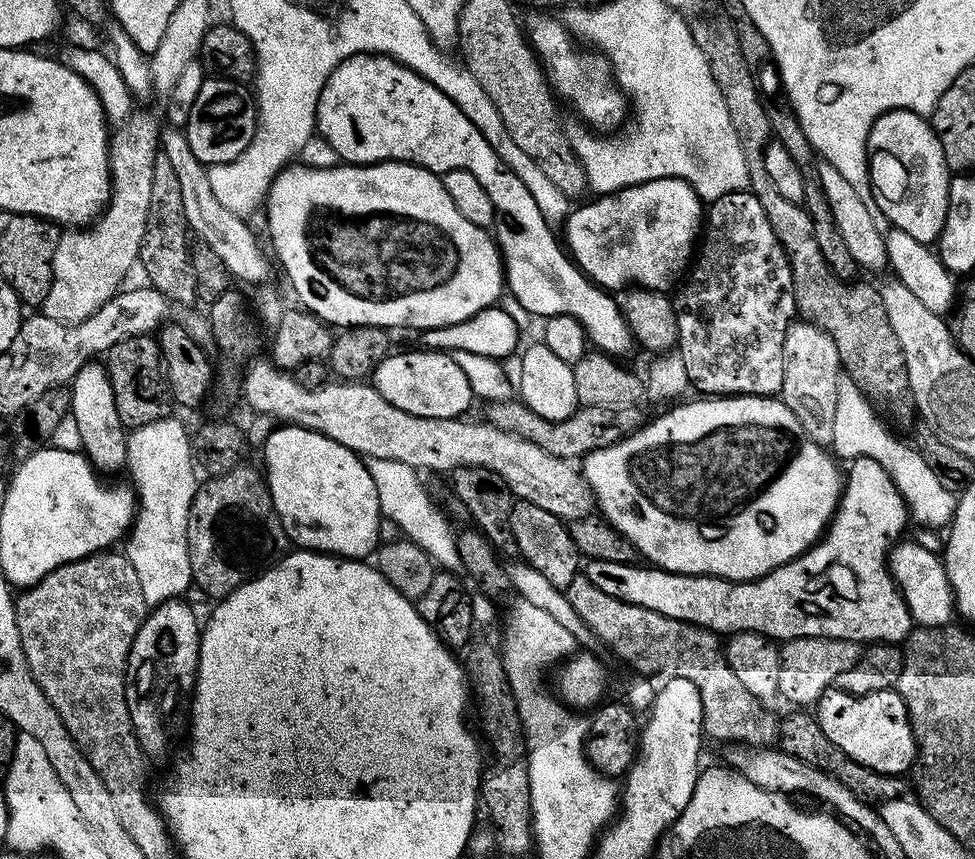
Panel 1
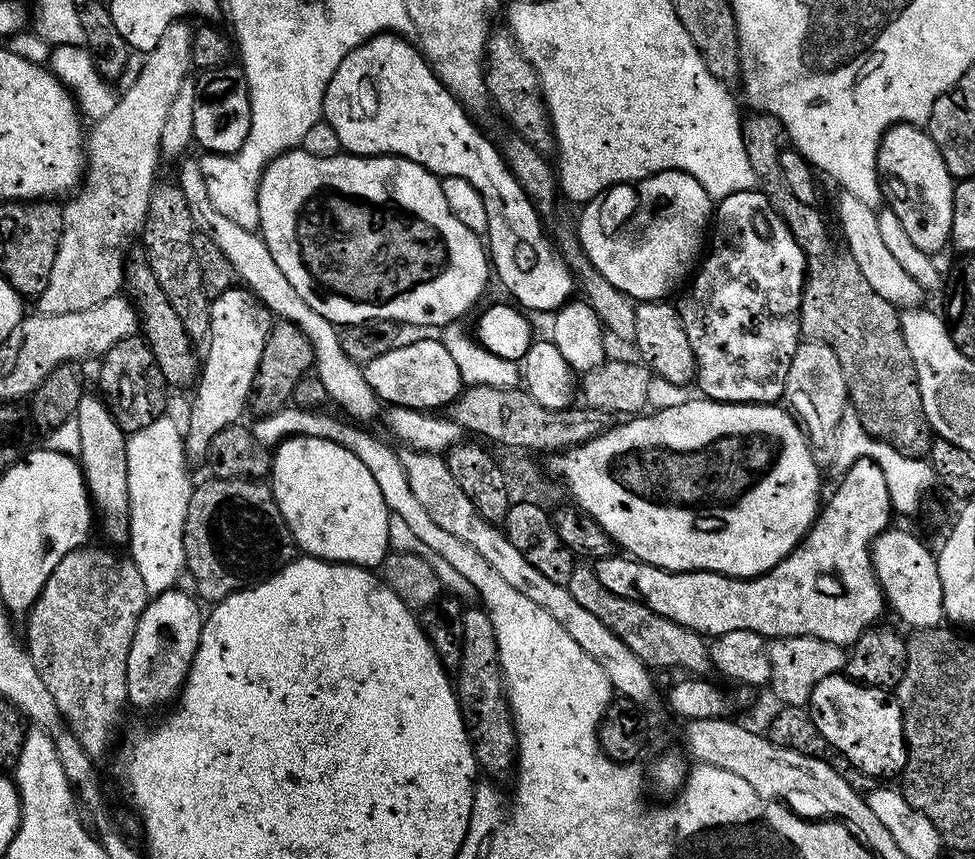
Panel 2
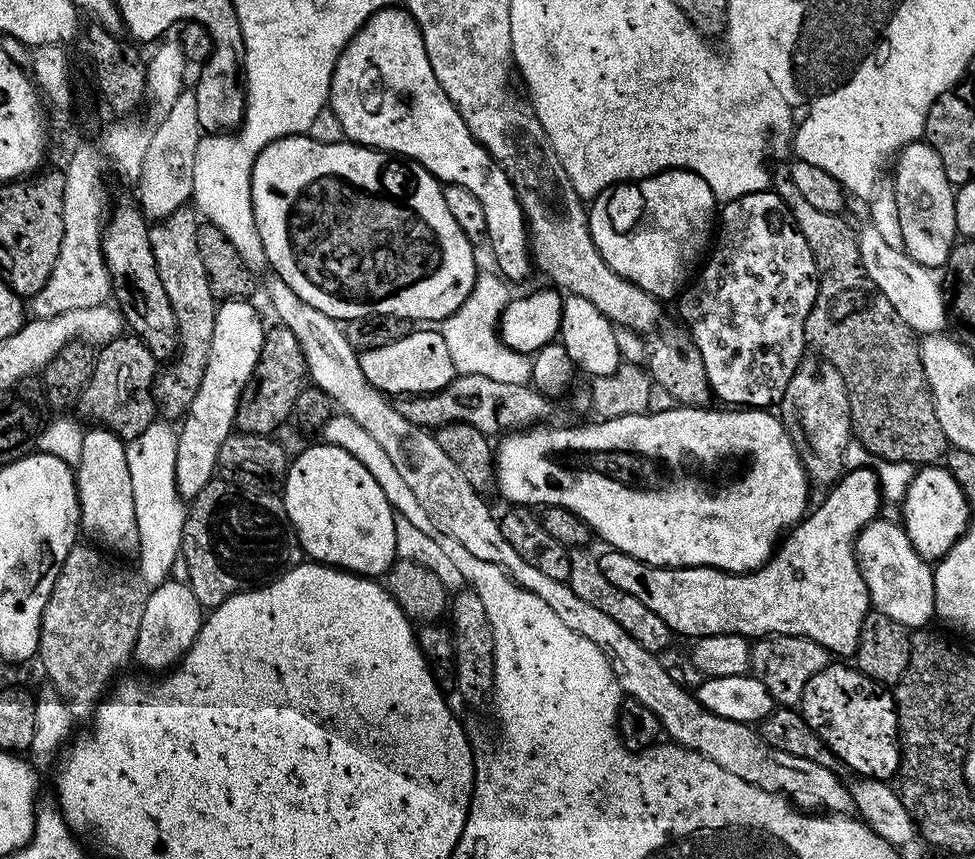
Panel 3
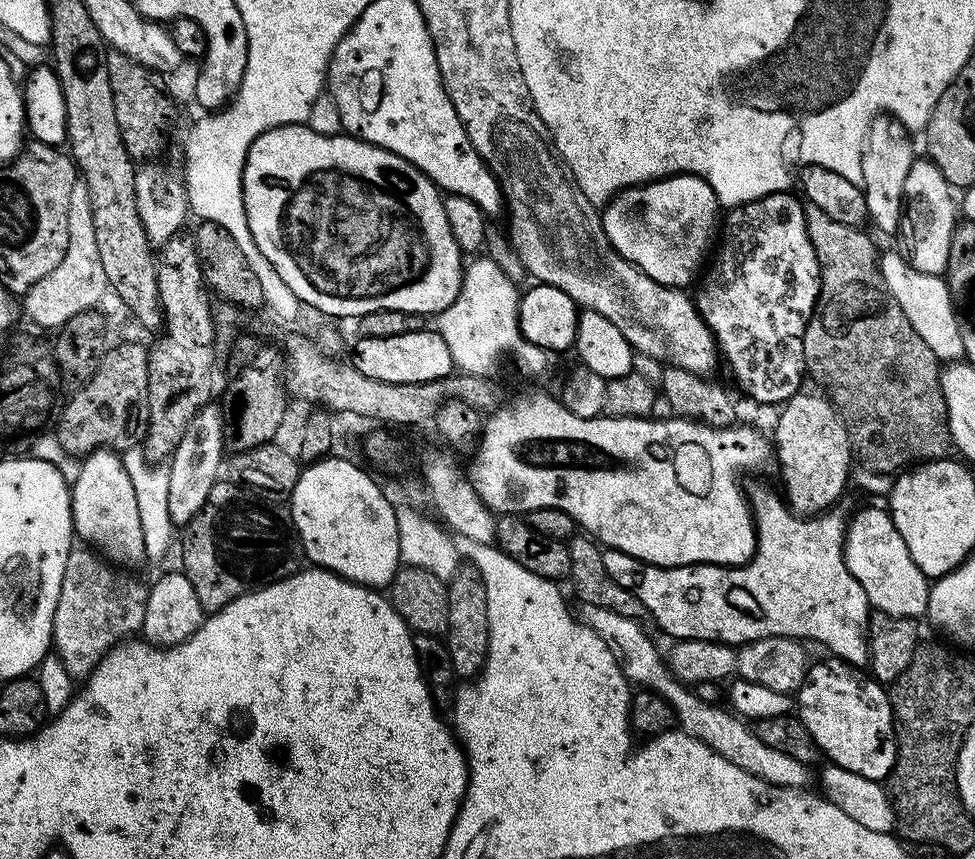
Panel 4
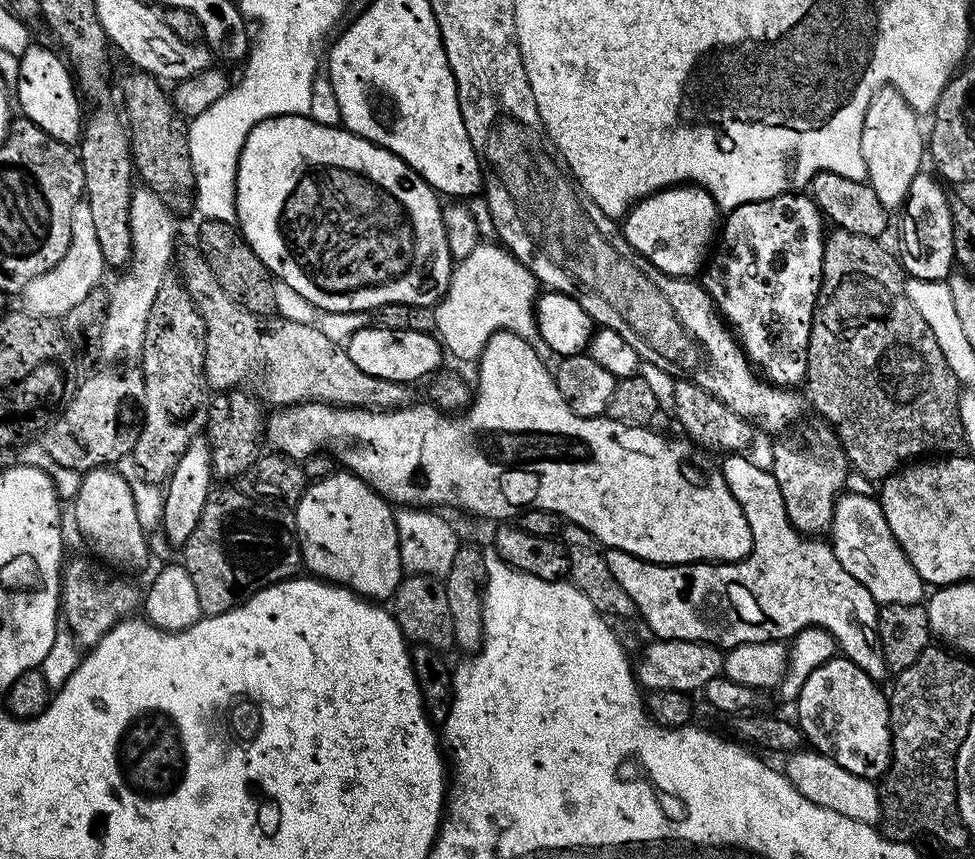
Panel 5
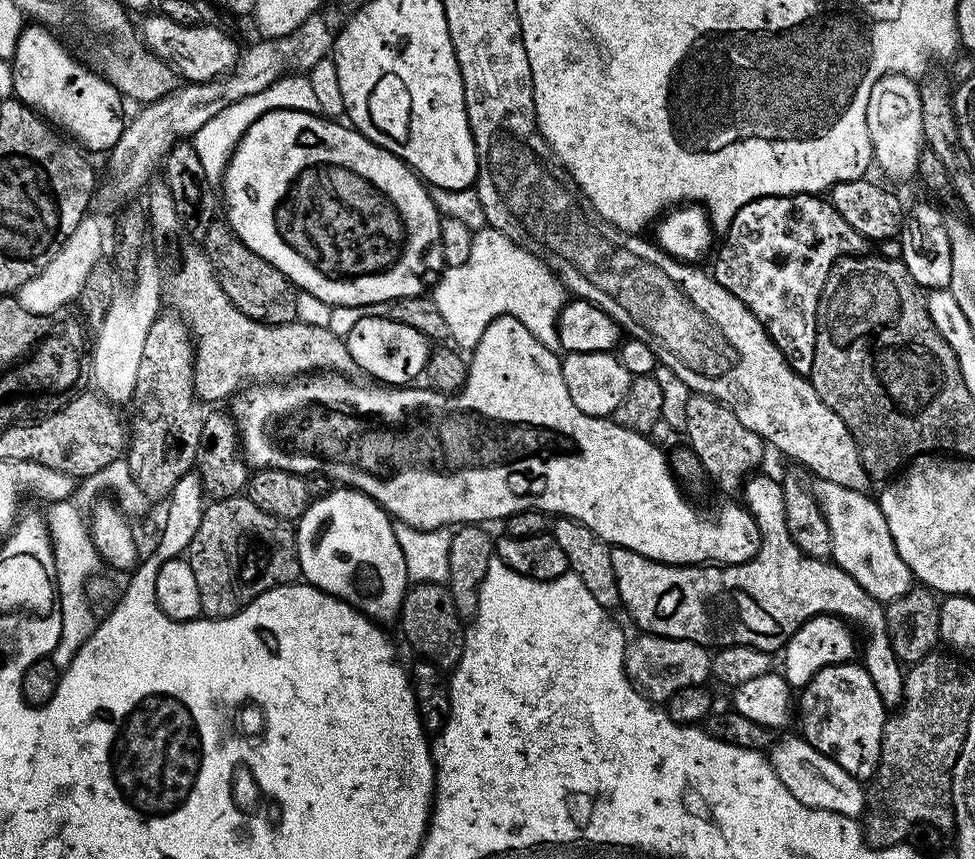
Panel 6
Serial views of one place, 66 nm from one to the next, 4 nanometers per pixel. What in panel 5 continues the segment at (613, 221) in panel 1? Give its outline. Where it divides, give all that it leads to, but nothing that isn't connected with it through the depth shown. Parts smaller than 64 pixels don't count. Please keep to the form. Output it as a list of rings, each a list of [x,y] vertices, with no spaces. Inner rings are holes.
[[[673,186],[660,192],[653,192],[645,200],[639,200],[628,209],[622,220],[622,231],[626,242],[640,256],[645,256],[658,270],[667,276],[695,277],[696,271],[705,267],[714,244],[714,233],[718,228],[718,209],[714,198],[705,188],[699,186]]]

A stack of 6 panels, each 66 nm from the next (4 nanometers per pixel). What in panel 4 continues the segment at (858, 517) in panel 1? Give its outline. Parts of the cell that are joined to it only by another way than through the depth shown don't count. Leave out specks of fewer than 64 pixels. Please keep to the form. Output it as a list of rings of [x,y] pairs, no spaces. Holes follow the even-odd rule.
[[[760,488],[756,493],[751,493],[750,504],[754,509],[754,519],[756,522],[756,552],[752,559],[746,564],[737,564],[735,566],[725,566],[723,564],[683,564],[680,568],[663,568],[657,564],[647,564],[644,560],[634,558],[630,554],[620,552],[616,548],[604,548],[604,557],[602,558],[602,566],[606,566],[606,574],[610,574],[610,578],[614,578],[614,582],[618,582],[618,586],[622,586],[626,590],[630,590],[630,594],[634,594],[634,598],[638,598],[638,602],[642,602],[645,613],[665,632],[668,636],[673,636],[673,641],[681,640],[717,640],[720,644],[730,644],[739,646],[741,644],[749,644],[751,640],[758,638],[770,638],[771,636],[790,636],[793,640],[801,642],[809,642],[808,640],[817,640],[820,644],[825,644],[829,648],[833,657],[842,659],[847,664],[855,664],[864,666],[868,664],[868,618],[870,615],[870,605],[866,598],[866,590],[862,590],[862,586],[858,582],[858,578],[854,578],[854,574],[850,574],[850,570],[844,561],[844,537],[848,530],[848,520],[846,516],[840,513],[840,510],[829,510],[821,512],[819,516],[809,516],[807,518],[796,515],[787,503],[782,499],[781,493],[776,492],[772,488]]]

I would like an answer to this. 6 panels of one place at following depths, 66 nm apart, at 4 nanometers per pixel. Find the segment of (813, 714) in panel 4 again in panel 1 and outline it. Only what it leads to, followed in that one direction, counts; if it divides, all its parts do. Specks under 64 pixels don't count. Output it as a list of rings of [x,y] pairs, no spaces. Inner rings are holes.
[[[835,686],[824,691],[816,700],[814,715],[822,734],[854,762],[870,766],[870,770],[885,772],[887,776],[907,773],[916,762],[916,739],[910,726],[906,702],[900,693],[887,688],[874,694],[846,694]]]

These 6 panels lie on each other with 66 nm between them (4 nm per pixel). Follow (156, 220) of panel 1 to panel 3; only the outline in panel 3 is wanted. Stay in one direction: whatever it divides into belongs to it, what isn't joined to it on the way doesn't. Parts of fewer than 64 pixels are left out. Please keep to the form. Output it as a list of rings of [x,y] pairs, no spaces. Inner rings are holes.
[[[185,206],[174,210],[165,220],[155,221],[148,230],[150,246],[154,250],[154,266],[158,266],[158,278],[162,278],[162,287],[166,289],[166,298],[170,298],[180,331],[180,347],[176,355],[163,365],[152,385],[152,396],[159,415],[168,422],[183,417],[193,402],[202,384],[207,358],[211,354],[211,336],[214,334],[218,298],[210,290],[206,266],[202,266],[202,254],[198,254],[197,227],[197,213]]]

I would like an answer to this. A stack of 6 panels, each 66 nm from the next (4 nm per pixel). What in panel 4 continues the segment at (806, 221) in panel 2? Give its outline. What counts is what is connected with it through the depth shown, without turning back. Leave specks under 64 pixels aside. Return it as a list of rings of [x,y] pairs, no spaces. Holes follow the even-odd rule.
[[[804,204],[804,217],[806,218],[806,230],[810,234],[810,242],[814,246],[814,254],[818,258],[818,266],[821,272],[820,293],[816,299],[816,307],[812,312],[812,317],[809,318],[808,325],[805,328],[805,366],[811,375],[813,372],[825,384],[823,387],[830,393],[832,405],[840,411],[840,417],[844,419],[844,425],[848,427],[848,437],[852,443],[855,459],[859,463],[861,460],[864,463],[863,467],[869,472],[896,474],[905,466],[912,466],[917,462],[943,460],[951,457],[954,452],[954,445],[948,425],[946,402],[940,389],[941,361],[936,359],[934,350],[930,350],[930,346],[926,346],[926,342],[922,342],[922,338],[918,338],[918,330],[914,330],[914,326],[910,326],[906,314],[902,314],[898,302],[894,302],[894,298],[889,296],[888,289],[884,287],[884,279],[880,276],[880,261],[875,242],[863,232],[865,230],[863,227],[847,224],[846,222],[837,222],[836,219],[830,218],[830,214],[818,210],[818,206],[813,204]]]

